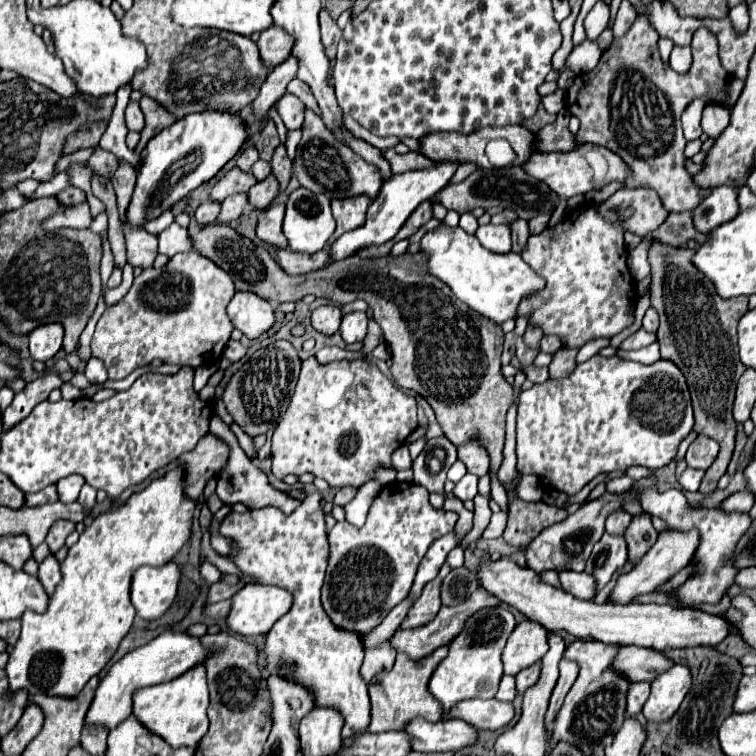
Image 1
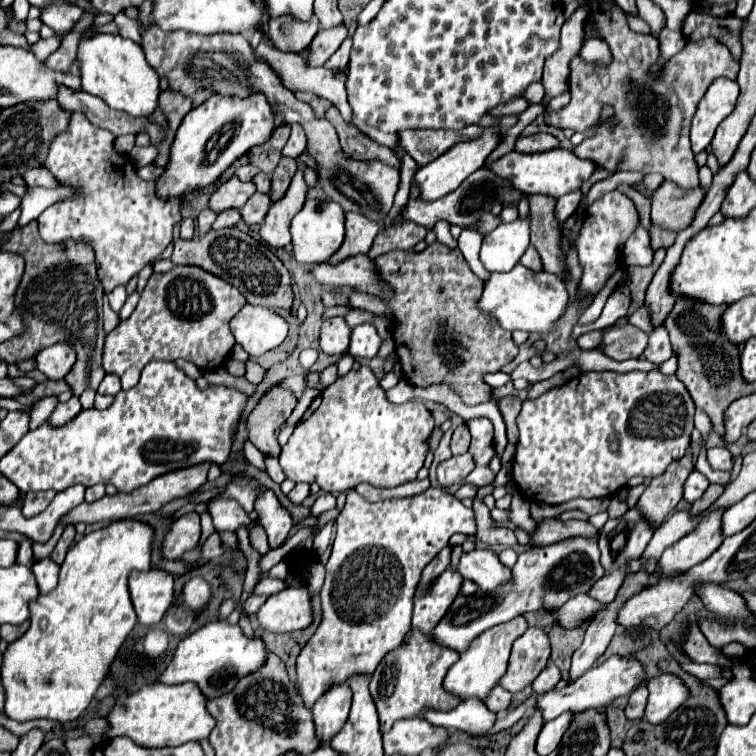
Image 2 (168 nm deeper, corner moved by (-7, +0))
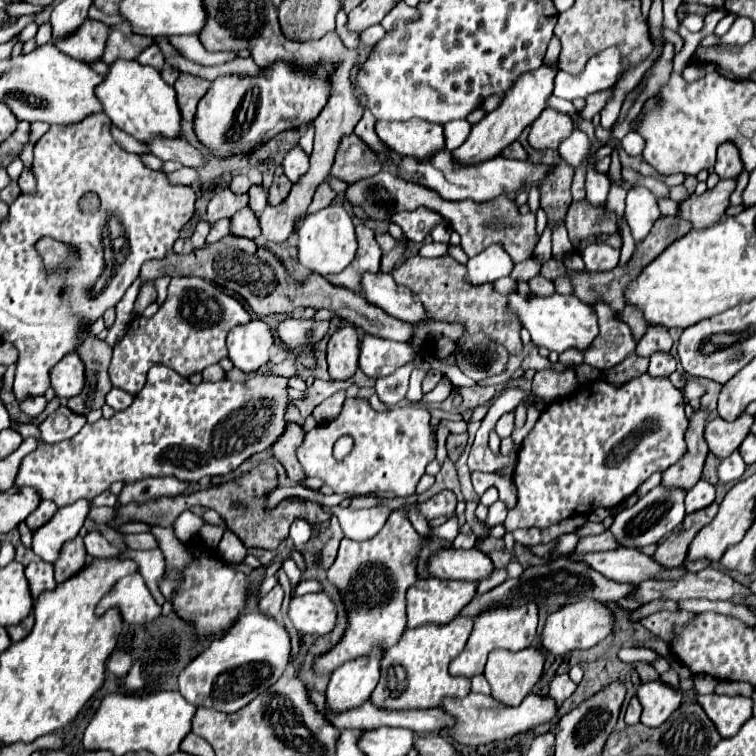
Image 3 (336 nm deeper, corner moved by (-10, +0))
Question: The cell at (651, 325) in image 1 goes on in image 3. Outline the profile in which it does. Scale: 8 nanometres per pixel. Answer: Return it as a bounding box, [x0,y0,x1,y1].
[648,352,676,378]

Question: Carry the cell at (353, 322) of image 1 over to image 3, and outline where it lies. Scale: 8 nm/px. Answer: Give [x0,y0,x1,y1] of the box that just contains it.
[360,336,416,378]

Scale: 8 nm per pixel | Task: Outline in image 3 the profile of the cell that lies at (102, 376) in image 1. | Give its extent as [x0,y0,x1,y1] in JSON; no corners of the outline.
[106,388,134,412]

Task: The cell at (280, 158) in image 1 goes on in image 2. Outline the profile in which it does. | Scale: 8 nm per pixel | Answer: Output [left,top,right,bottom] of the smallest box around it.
[271,156,297,202]

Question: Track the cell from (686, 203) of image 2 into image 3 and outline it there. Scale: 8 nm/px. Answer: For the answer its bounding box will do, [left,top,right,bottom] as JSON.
[680,180,734,230]

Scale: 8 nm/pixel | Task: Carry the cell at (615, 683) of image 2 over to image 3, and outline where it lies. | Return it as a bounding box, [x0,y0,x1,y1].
[440,692,558,746]

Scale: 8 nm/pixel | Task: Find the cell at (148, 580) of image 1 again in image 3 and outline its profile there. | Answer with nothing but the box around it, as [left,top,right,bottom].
[96,574,160,624]

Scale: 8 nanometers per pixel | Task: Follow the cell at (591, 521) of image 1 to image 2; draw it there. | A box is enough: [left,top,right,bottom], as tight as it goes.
[431,530,605,652]

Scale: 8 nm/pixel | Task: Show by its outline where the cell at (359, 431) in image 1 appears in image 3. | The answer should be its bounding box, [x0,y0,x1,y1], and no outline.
[298,398,436,496]

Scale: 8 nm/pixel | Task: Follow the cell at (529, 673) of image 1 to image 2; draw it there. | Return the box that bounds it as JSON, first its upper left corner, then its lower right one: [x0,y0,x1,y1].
[533,664,561,694]

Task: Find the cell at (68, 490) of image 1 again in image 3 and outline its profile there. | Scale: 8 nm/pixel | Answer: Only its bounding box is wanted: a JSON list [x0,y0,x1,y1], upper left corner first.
[32,500,88,564]

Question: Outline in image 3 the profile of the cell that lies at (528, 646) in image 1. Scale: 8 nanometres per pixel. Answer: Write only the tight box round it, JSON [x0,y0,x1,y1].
[484,648,544,706]

